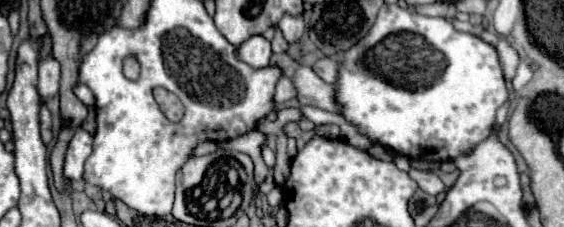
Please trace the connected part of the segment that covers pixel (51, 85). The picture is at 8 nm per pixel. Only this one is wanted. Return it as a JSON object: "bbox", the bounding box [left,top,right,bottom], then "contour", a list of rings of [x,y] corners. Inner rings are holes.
{"bbox":[38,57,60,103],"contour":[[[52,57],[40,61],[40,67],[38,67],[38,93],[40,93],[42,103],[46,103],[48,99],[56,97],[59,93],[60,75],[58,61],[54,61]]]}

